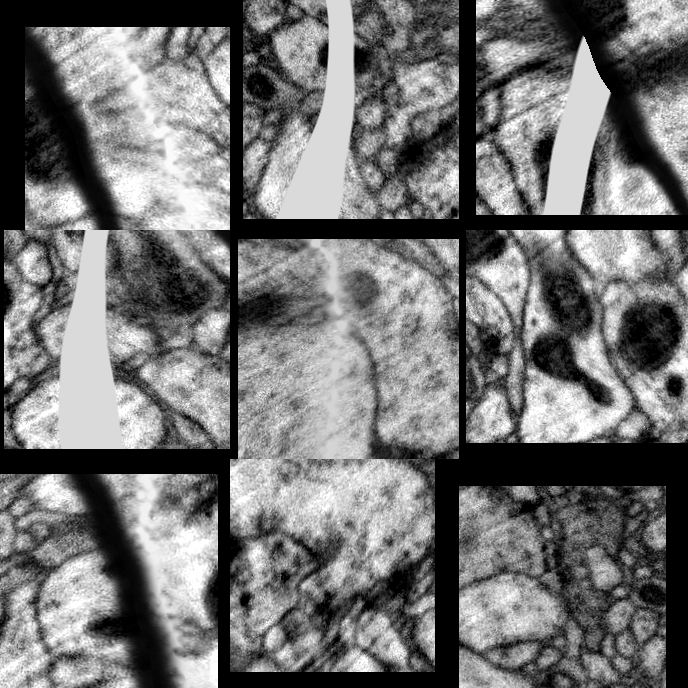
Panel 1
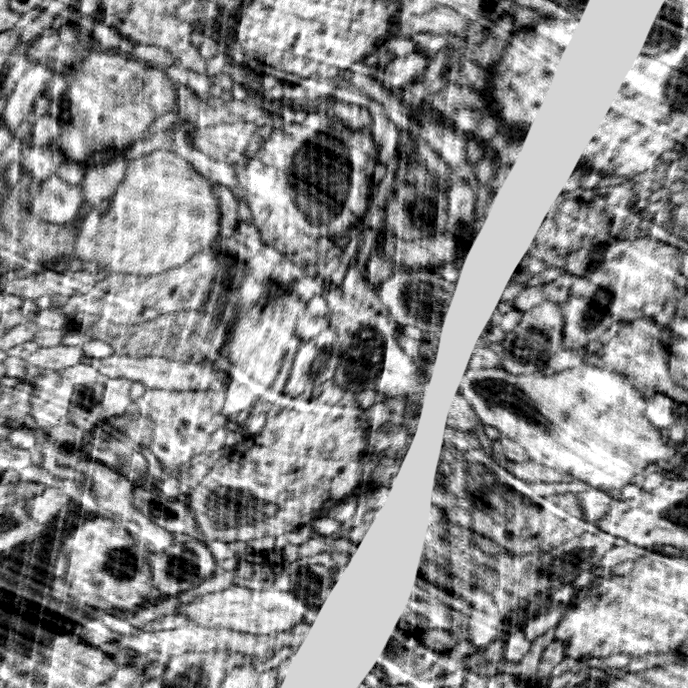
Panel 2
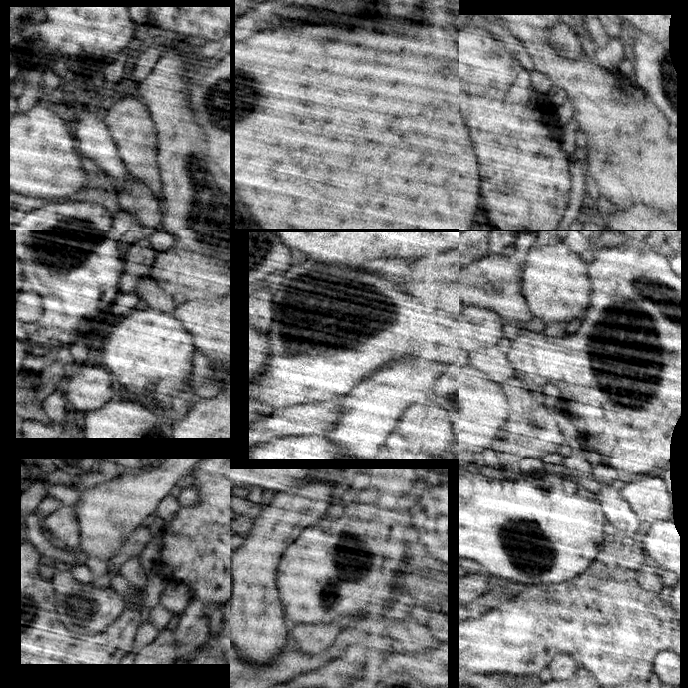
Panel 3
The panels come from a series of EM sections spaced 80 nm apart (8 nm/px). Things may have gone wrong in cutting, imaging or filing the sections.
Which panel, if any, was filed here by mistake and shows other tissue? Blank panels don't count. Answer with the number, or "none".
2

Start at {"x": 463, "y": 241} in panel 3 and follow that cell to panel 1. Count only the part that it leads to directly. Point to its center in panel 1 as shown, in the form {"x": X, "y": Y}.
{"x": 152, "y": 47}

